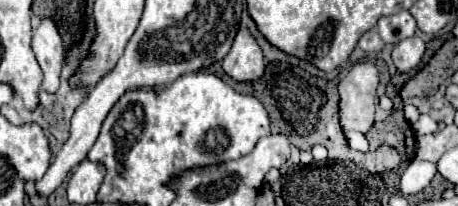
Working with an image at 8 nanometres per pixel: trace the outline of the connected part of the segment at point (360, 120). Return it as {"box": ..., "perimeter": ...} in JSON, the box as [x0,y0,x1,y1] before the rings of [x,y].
{"box":[339,63,379,133],"perimeter":[[[357,63],[339,85],[339,121],[343,131],[367,133],[375,117],[379,71],[373,63]]]}

